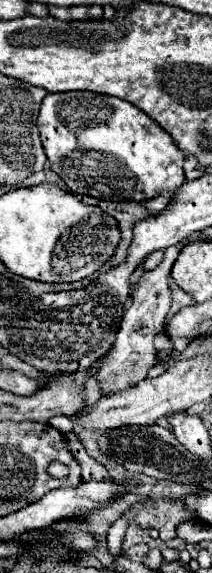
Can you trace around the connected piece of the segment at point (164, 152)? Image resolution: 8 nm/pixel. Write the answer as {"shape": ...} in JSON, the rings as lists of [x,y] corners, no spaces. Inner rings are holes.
{"shape":[[[92,91],[48,93],[40,105],[38,129],[52,171],[62,177],[72,193],[106,201],[144,203],[156,195],[172,195],[184,183],[184,153],[176,149],[172,137],[168,137],[156,121],[124,99]]]}

